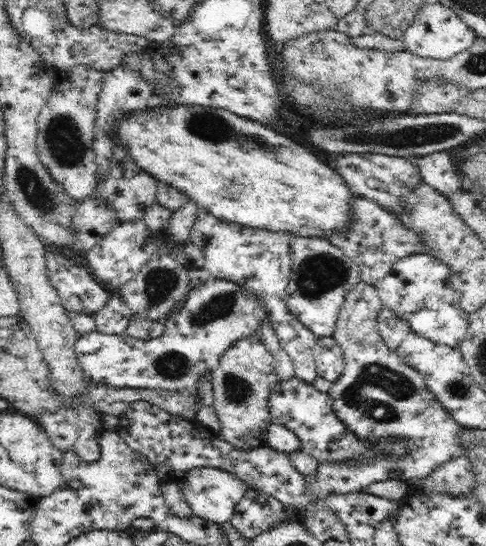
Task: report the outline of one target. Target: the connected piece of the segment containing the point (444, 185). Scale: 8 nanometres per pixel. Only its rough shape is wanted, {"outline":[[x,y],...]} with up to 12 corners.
{"outline":[[452,151],[415,161],[423,181],[447,197],[462,190]]}

